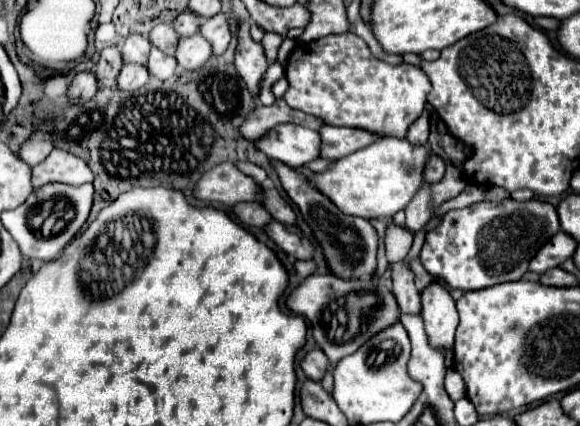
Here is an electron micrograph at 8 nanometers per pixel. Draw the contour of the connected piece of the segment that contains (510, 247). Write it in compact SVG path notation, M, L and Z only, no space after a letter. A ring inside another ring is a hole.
M506 198L502 202L484 200L464 210L446 212L442 224L426 234L420 258L430 274L446 280L452 288L460 288L464 292L480 290L486 286L520 280L528 268L528 262L556 232L560 232L560 222L558 222L558 212L550 202L538 198L532 198L530 202L518 202L512 198Z

